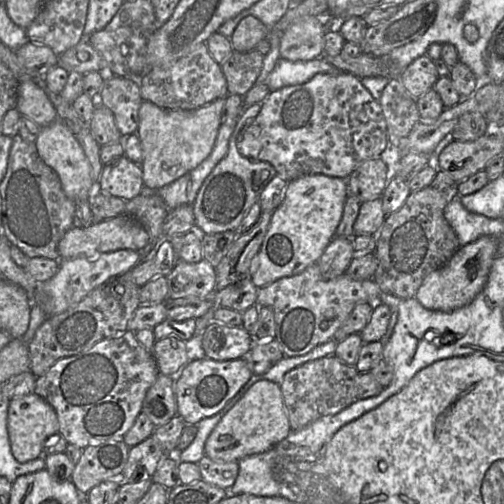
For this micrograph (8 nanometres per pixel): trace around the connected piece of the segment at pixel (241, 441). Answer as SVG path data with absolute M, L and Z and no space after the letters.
M269 380L254 383L218 422L205 443L205 455L215 462L232 462L263 453L291 432L280 386Z

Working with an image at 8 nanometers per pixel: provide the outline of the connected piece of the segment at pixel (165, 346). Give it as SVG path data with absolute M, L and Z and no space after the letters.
M175 336L155 342L153 356L161 374L176 377L190 361L189 344Z

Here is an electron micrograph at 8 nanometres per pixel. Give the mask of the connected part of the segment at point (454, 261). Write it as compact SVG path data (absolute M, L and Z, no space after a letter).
M483 236L461 246L450 260L432 272L421 284L415 298L427 309L450 312L468 305L484 288L492 264L497 257L499 241L493 236Z

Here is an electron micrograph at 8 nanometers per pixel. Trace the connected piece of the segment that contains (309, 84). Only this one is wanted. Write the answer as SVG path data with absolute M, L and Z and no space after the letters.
M347 72L337 74L318 73L309 81L286 86L278 90L271 91L267 98L261 103L261 110L254 121L247 127L243 127L237 138L237 148L243 156L270 163L276 170L277 175L286 182L305 175L326 175L347 179L347 177L364 161L380 158L390 151L387 123L379 102L374 99L370 92L362 85L361 79Z

